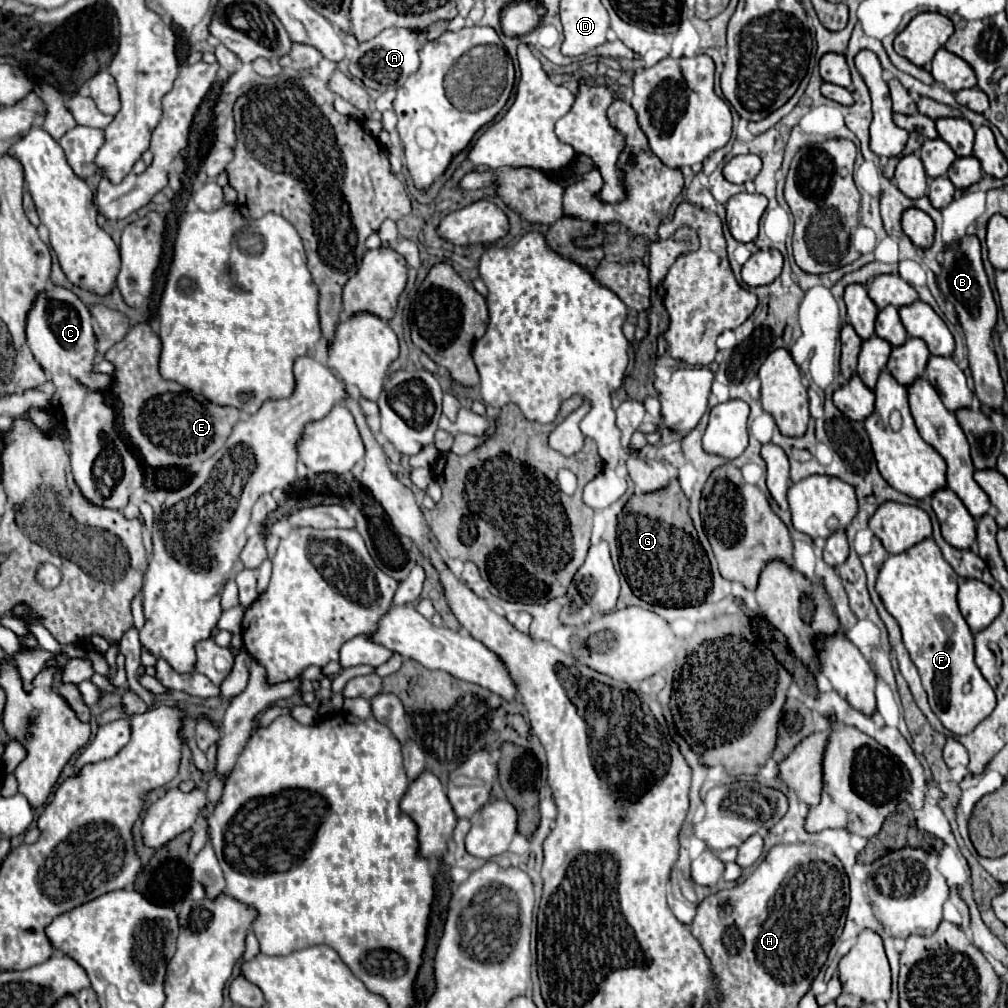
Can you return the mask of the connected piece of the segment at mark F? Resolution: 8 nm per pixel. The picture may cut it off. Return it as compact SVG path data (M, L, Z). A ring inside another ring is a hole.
M925 539L899 555L889 555L879 571L875 585L879 597L883 599L883 605L901 627L903 643L915 667L919 669L921 683L923 689L927 691L933 713L939 717L939 721L947 731L951 731L955 737L961 737L969 735L987 715L991 715L991 711L995 709L995 693L973 661L973 635L957 607L957 587L959 587L959 575L943 559L933 539Z

